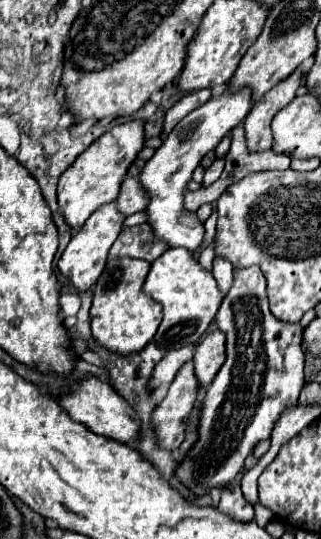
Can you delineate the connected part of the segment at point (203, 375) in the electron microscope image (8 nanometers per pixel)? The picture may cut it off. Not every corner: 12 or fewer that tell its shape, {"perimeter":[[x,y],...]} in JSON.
{"perimeter":[[210,331],[196,347],[200,387],[208,387],[226,361],[226,337]]}

